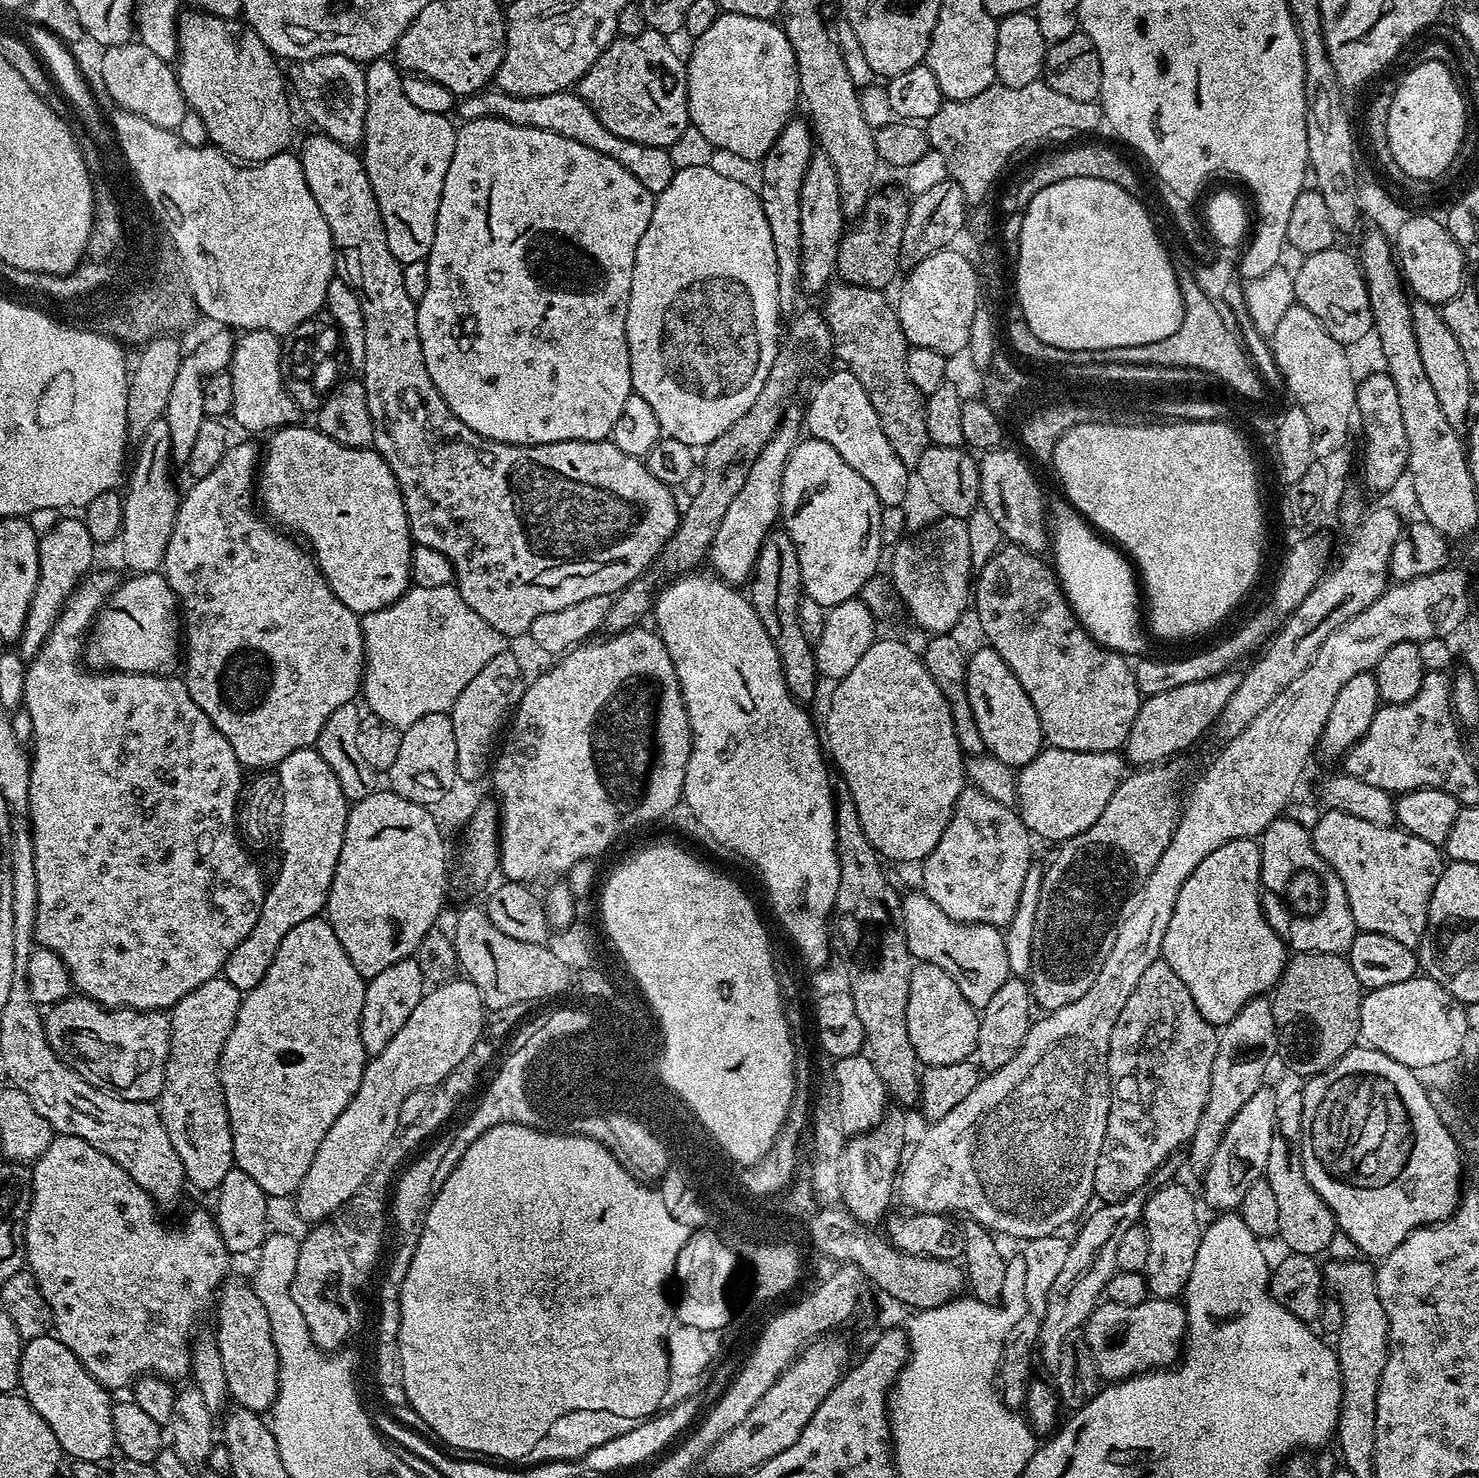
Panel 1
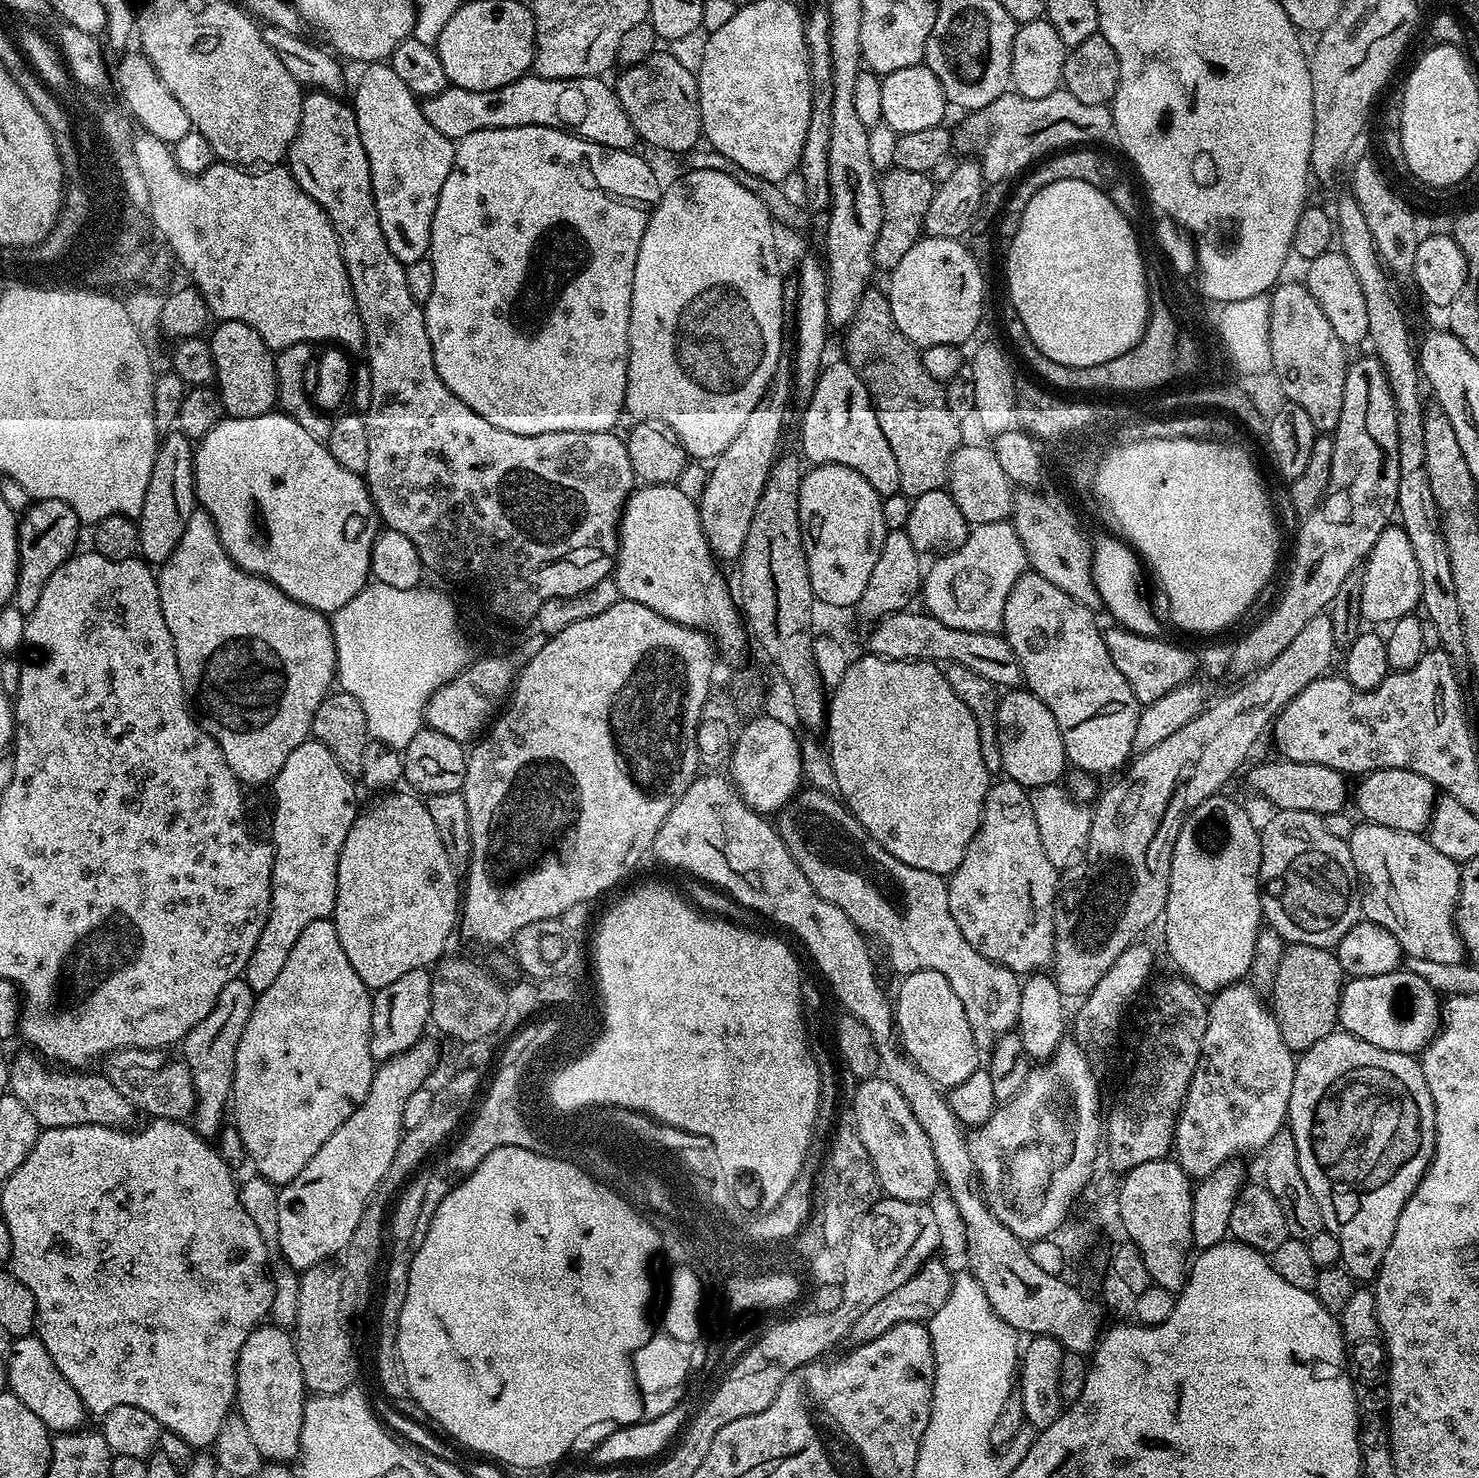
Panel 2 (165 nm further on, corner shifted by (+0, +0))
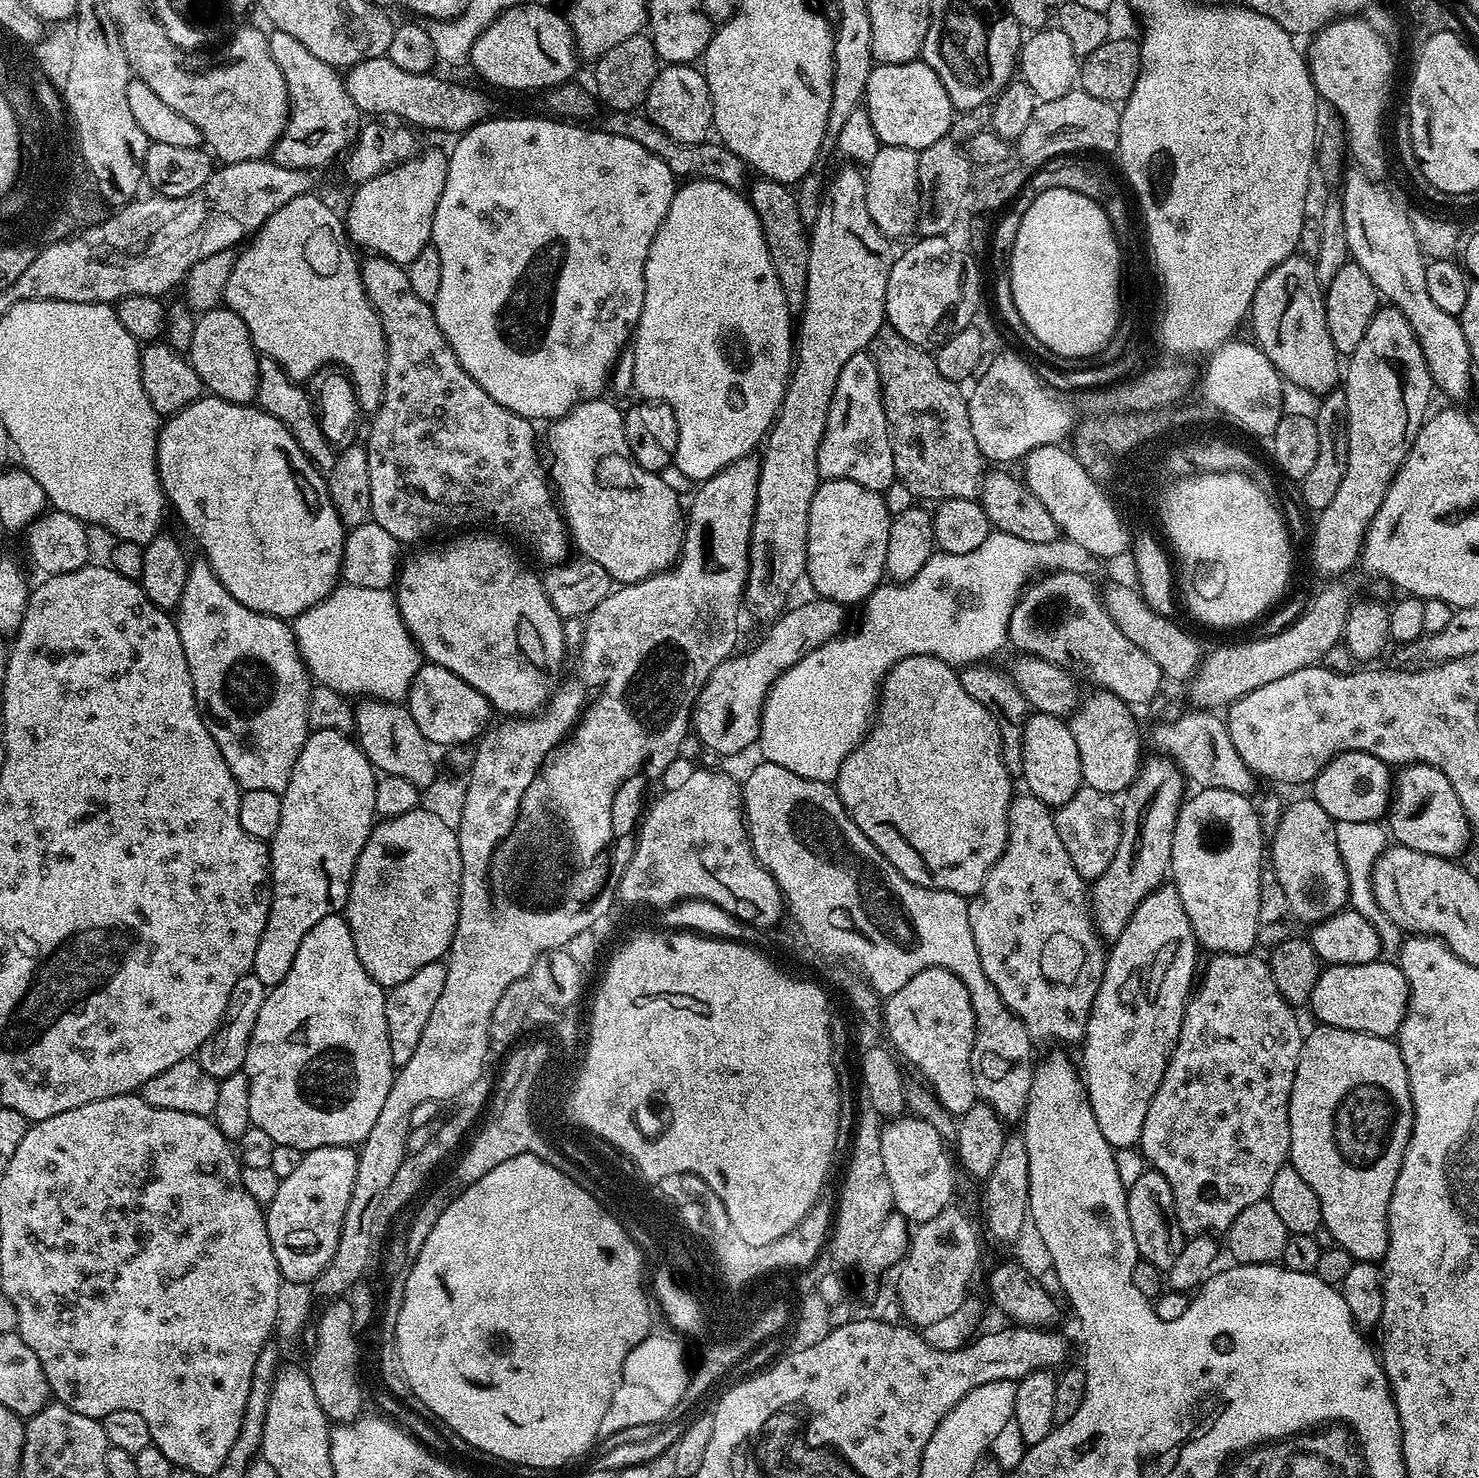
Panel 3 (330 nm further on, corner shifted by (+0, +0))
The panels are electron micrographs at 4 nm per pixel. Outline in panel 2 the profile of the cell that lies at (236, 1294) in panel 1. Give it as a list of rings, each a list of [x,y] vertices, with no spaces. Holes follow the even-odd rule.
[[[272,1322],[257,1326],[250,1334],[250,1338],[246,1338],[246,1346],[242,1346],[242,1354],[238,1354],[236,1367],[235,1411],[242,1418],[242,1422],[246,1422],[246,1430],[250,1430],[254,1446],[258,1446],[261,1457],[268,1462],[292,1462],[299,1457],[306,1399],[304,1375],[302,1365],[298,1362],[296,1341],[291,1331],[283,1332],[280,1328],[283,1327]]]

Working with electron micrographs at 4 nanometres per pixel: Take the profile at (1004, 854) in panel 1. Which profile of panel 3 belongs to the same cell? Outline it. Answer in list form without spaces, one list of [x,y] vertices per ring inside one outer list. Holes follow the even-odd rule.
[[[1017,795],[1008,808],[1008,845],[976,895],[968,900],[970,930],[974,930],[974,946],[978,946],[986,978],[994,982],[994,990],[1023,1022],[1033,1041],[1061,1040],[1064,1044],[1079,1045],[1102,982],[1106,944],[1092,922],[1089,885],[1074,870],[1066,846],[1062,846],[1053,809],[1037,796],[1023,795]]]

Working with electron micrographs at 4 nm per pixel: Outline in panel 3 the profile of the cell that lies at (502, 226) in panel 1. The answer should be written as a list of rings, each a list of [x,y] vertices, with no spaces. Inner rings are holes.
[[[547,115],[498,116],[459,133],[457,140],[460,141],[448,156],[446,186],[442,186],[442,198],[438,198],[438,210],[434,210],[430,241],[442,261],[442,283],[432,309],[438,330],[446,334],[446,342],[450,342],[450,350],[454,350],[462,370],[466,370],[466,374],[470,374],[470,378],[474,378],[498,406],[506,406],[506,410],[533,422],[551,422],[566,415],[575,404],[597,399],[609,383],[616,361],[629,347],[646,294],[646,254],[650,254],[650,242],[654,242],[654,234],[658,234],[666,210],[670,210],[678,180],[661,158],[638,142],[602,132],[599,127],[583,128],[583,123],[565,122]]]

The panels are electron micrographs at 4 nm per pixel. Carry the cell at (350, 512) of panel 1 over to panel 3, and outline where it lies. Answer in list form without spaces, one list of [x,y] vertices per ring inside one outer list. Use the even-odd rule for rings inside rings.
[[[205,394],[186,406],[181,412],[177,412],[161,427],[160,441],[156,447],[156,465],[160,475],[160,485],[164,487],[165,501],[176,511],[176,516],[188,527],[188,532],[200,543],[203,559],[207,560],[214,574],[226,586],[226,590],[242,606],[246,606],[255,612],[261,612],[267,616],[278,616],[281,618],[295,618],[310,610],[318,602],[322,602],[338,586],[341,579],[340,567],[342,566],[342,550],[344,549],[344,537],[346,529],[338,518],[338,510],[334,508],[334,502],[328,493],[327,479],[322,475],[319,468],[315,468],[312,460],[298,446],[294,434],[286,430],[278,418],[274,418],[268,412],[260,411],[256,406],[245,406],[226,402],[222,398],[211,394]]]

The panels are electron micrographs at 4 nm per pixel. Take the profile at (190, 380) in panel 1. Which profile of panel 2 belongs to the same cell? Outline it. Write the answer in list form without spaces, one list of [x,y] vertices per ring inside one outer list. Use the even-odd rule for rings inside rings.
[[[172,430],[159,441],[154,470],[150,470],[150,483],[146,485],[146,499],[138,517],[140,546],[139,555],[149,565],[159,566],[174,554],[186,522],[198,510],[196,483],[194,482],[194,444],[183,432]]]

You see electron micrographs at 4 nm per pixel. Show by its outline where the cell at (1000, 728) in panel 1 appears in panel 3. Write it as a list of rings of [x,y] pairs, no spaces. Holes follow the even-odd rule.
[[[1033,711],[1024,723],[1022,734],[1022,783],[1031,795],[1037,796],[1043,804],[1059,806],[1064,804],[1082,786],[1082,762],[1078,758],[1078,746],[1074,734],[1059,716]]]

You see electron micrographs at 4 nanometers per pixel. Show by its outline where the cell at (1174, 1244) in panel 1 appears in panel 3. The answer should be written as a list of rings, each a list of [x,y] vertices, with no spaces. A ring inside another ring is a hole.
[[[1146,1170],[1142,1178],[1138,1178],[1138,1182],[1134,1182],[1128,1188],[1128,1209],[1135,1255],[1161,1270],[1174,1266],[1178,1254],[1182,1254],[1184,1249],[1186,1234],[1180,1229],[1176,1217],[1170,1182],[1166,1182],[1162,1174]]]

